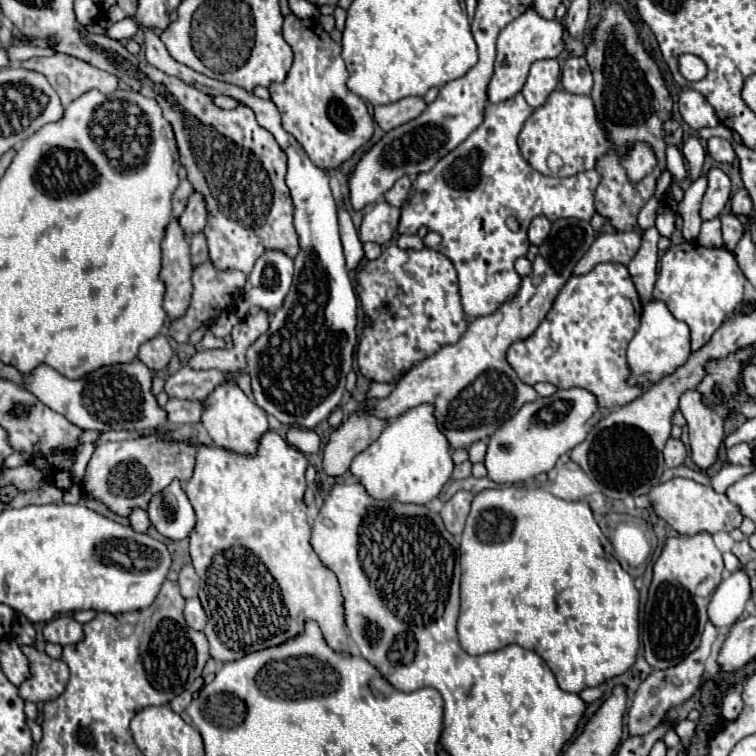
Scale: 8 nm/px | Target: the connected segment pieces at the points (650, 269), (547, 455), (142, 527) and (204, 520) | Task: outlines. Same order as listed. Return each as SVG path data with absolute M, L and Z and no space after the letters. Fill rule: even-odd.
M655 226L644 231L641 246L628 264L628 272L642 304L652 300L652 290L657 279L659 238L660 234Z
M582 388L558 390L548 398L538 398L536 402L524 404L514 418L510 418L496 434L488 440L486 468L488 478L498 484L504 482L524 482L536 474L550 472L556 460L578 446L586 434L604 418L594 394Z
M132 510L132 514L128 518L130 518L130 524L132 524L132 528L136 532L146 532L148 526L150 526L150 520L148 520L146 510Z
M272 430L258 440L256 454L236 454L212 444L198 446L194 474L182 486L198 518L190 532L190 556L200 576L200 600L208 616L204 634L210 642L210 656L218 662L238 660L244 654L278 646L296 636L306 618L320 624L326 642L334 650L348 650L350 646L344 626L340 584L336 574L320 562L310 546L308 506L304 502L306 464L308 460L304 454Z

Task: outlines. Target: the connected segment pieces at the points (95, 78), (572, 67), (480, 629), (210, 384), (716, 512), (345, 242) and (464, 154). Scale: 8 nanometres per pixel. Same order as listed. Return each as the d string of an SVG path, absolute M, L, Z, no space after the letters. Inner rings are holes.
M56 52L50 58L30 58L22 62L22 68L44 74L64 106L92 88L98 88L102 94L112 94L118 88L118 78L114 74L68 54Z
M570 58L562 68L562 86L570 94L588 96L592 90L592 72L584 58Z
M504 486L504 488L490 488L482 490L472 500L472 510L466 520L466 528L460 540L460 566L462 566L462 580L460 580L460 592L462 592L462 606L458 617L458 640L460 646L468 654L486 654L500 650L508 644L518 644L528 650L536 650L544 662L554 672L558 686L566 692L582 692L588 686L600 686L602 682L626 672L634 660L640 646L638 636L638 590L634 586L634 578L622 570L622 566L616 562L616 558L604 550L604 544L610 544L602 530L598 528L592 510L586 502L566 502L550 494L542 488L516 488L516 486Z
M182 366L178 372L170 374L164 384L164 392L170 398L184 398L184 400L202 400L206 398L214 386L222 384L224 380L236 380L238 374L226 374L220 370L192 370Z
M672 478L668 482L662 482L658 486L654 486L648 492L652 510L666 520L678 534L696 534L696 532L730 532L734 528L740 526L742 522L742 514L740 510L726 498L726 494L716 494L712 490L712 486L704 486L698 484L694 480L688 478Z
M338 212L338 220L340 220L340 236L342 236L342 246L344 246L346 266L348 266L348 270L354 270L360 264L360 260L364 258L362 242L358 238L358 232L356 232L356 228L352 224L350 214Z
M516 94L508 100L502 100L498 104L486 106L486 114L482 124L450 154L446 154L430 172L422 172L412 182L412 190L408 200L402 204L400 212L400 224L398 234L416 234L418 228L434 230L442 236L442 242L438 250L448 256L458 272L460 280L460 296L464 312L470 318L488 316L496 312L504 302L516 296L522 278L514 270L514 262L520 256L526 256L528 252L528 226L530 220L536 216L546 216L550 222L556 218L580 218L590 220L594 210L594 190L592 182L586 176L586 172L576 174L572 178L548 178L538 174L530 168L530 164L522 158L520 148L516 144L516 136L522 130L522 124L532 114L532 106L526 104L522 94Z

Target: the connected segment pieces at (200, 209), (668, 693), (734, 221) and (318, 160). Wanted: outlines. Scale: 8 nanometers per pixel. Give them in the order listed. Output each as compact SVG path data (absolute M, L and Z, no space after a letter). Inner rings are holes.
M192 194L188 200L188 206L184 210L184 214L178 218L182 230L186 236L192 236L196 232L202 232L206 226L206 218L208 218L208 210L204 204L202 194Z
M706 622L700 646L698 646L698 650L694 650L694 654L688 654L678 666L672 666L672 668L666 668L666 670L654 670L652 674L648 674L648 678L640 684L640 688L636 690L636 694L632 698L632 708L628 712L628 732L630 732L630 736L648 734L650 730L654 730L664 720L664 716L668 714L670 708L684 704L698 690L700 678L702 678L702 672L704 672L704 662L710 654L710 648L712 648L712 642L716 640L716 636L718 636L716 626L712 622Z
M728 214L728 216L720 216L720 222L722 222L722 238L724 238L724 248L726 250L734 250L738 240L742 238L744 234L744 226L740 224L740 220L734 216L734 214Z
M288 14L282 36L294 52L294 62L284 82L270 84L270 98L282 114L282 128L302 144L316 166L332 170L372 138L372 116L366 110L366 102L346 88L348 70L340 56L342 48L324 32L318 20L302 20Z

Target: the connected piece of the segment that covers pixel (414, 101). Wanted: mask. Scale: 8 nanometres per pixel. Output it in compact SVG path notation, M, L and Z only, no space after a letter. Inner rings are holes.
M408 96L386 106L376 106L374 120L384 132L388 132L418 118L424 110L426 110L426 102L420 96Z

